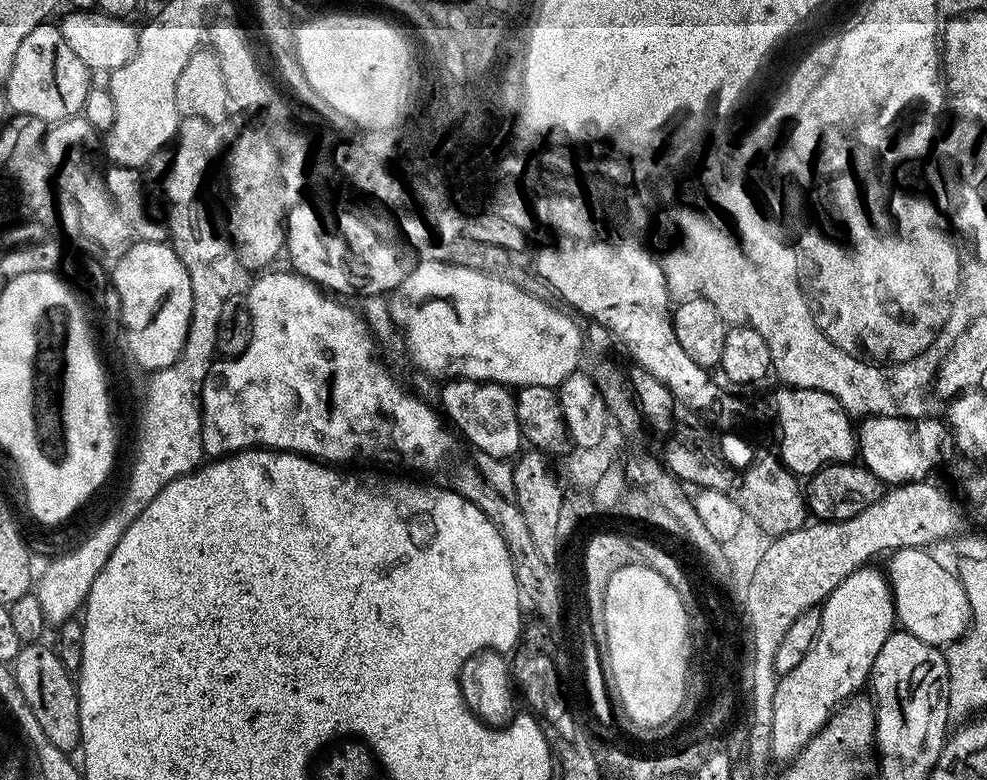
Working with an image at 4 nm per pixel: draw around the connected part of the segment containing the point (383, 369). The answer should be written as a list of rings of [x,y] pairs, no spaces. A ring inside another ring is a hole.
[[[264,270],[255,277],[256,280],[246,291],[248,309],[252,319],[252,337],[241,356],[217,359],[200,395],[200,413],[202,414],[202,446],[205,457],[223,458],[234,452],[246,452],[250,448],[271,448],[273,452],[296,452],[300,456],[310,456],[333,466],[348,466],[351,460],[373,460],[376,464],[397,464],[400,468],[413,468],[416,472],[432,472],[452,452],[453,429],[443,419],[436,417],[437,409],[424,400],[420,400],[411,391],[406,390],[392,377],[393,369],[382,359],[378,343],[372,336],[367,322],[355,307],[347,308],[335,295],[329,294],[319,284],[306,279],[295,270],[276,272]],[[240,408],[248,420],[256,424],[240,424]]]

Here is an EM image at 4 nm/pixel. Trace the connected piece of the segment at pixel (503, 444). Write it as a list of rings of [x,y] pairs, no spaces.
[[[450,380],[441,387],[438,404],[442,410],[444,407],[451,425],[455,429],[460,428],[473,449],[506,461],[521,455],[520,444],[525,443],[525,438],[518,422],[516,398],[511,387],[489,380]]]

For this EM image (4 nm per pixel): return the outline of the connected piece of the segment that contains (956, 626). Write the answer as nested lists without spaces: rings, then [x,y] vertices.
[[[900,548],[887,557],[886,575],[892,590],[892,605],[896,607],[899,627],[922,638],[922,642],[947,646],[959,640],[971,619],[966,602],[966,590],[951,567],[943,568],[924,548]]]

